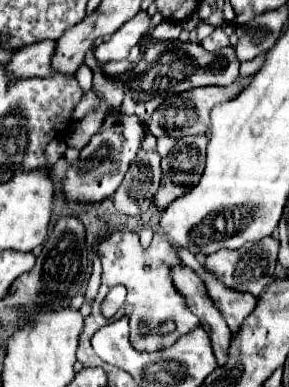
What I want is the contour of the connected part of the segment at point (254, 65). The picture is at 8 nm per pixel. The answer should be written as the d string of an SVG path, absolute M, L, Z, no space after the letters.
M264 54L258 56L258 58L252 60L252 62L242 62L242 64L240 64L240 78L254 76L254 72L258 72L258 66L262 64L262 60L264 60Z

